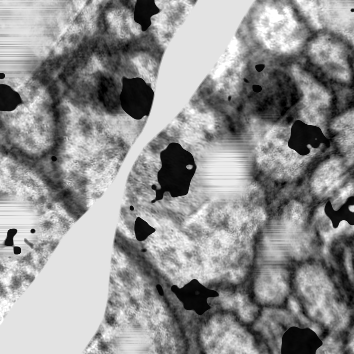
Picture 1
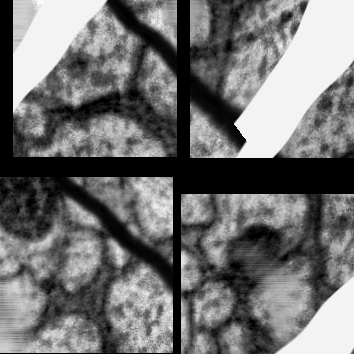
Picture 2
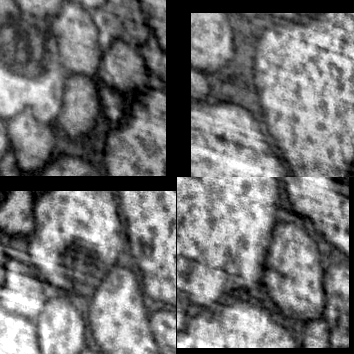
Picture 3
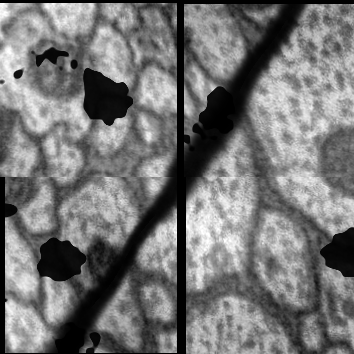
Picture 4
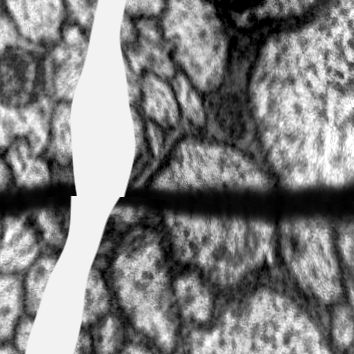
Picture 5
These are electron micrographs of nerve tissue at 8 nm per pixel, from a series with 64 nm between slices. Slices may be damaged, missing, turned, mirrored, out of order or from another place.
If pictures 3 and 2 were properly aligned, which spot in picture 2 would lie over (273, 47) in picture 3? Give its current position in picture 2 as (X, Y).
(249, 24)

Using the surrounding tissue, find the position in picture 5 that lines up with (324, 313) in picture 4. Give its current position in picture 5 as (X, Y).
(353, 306)

